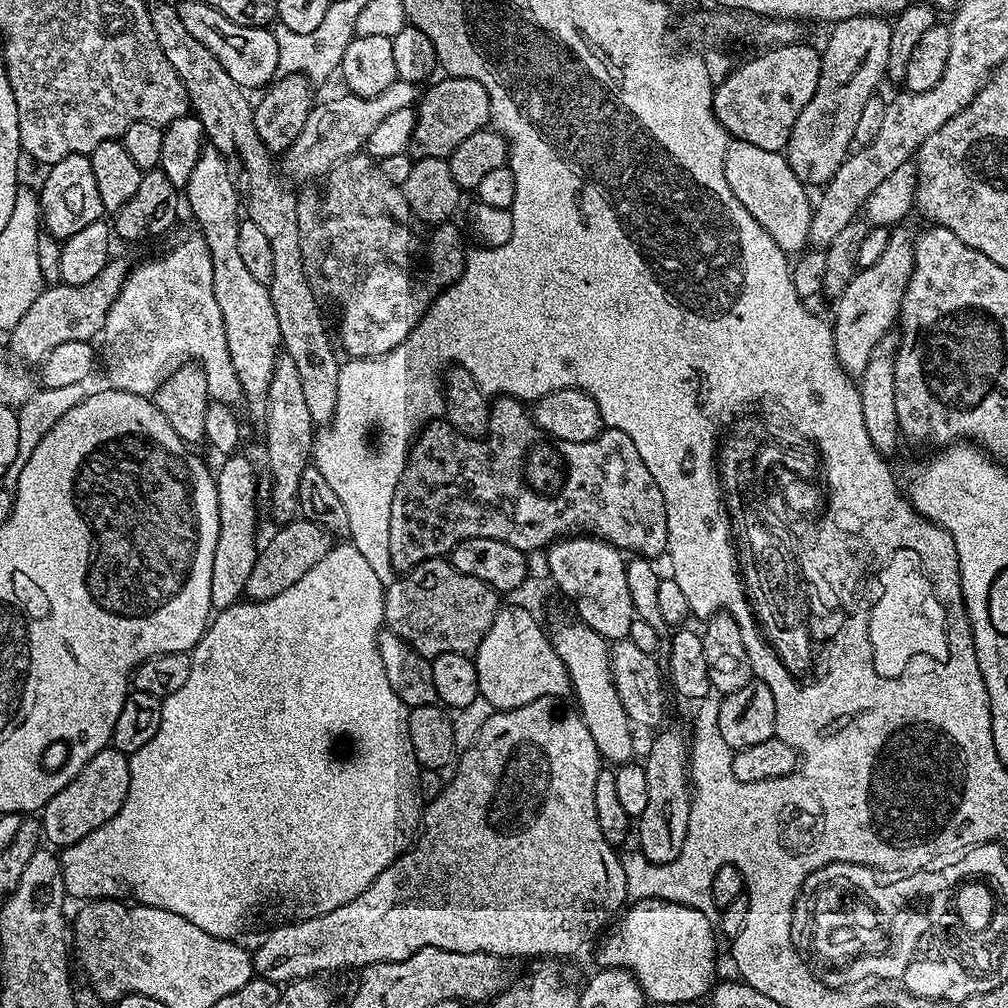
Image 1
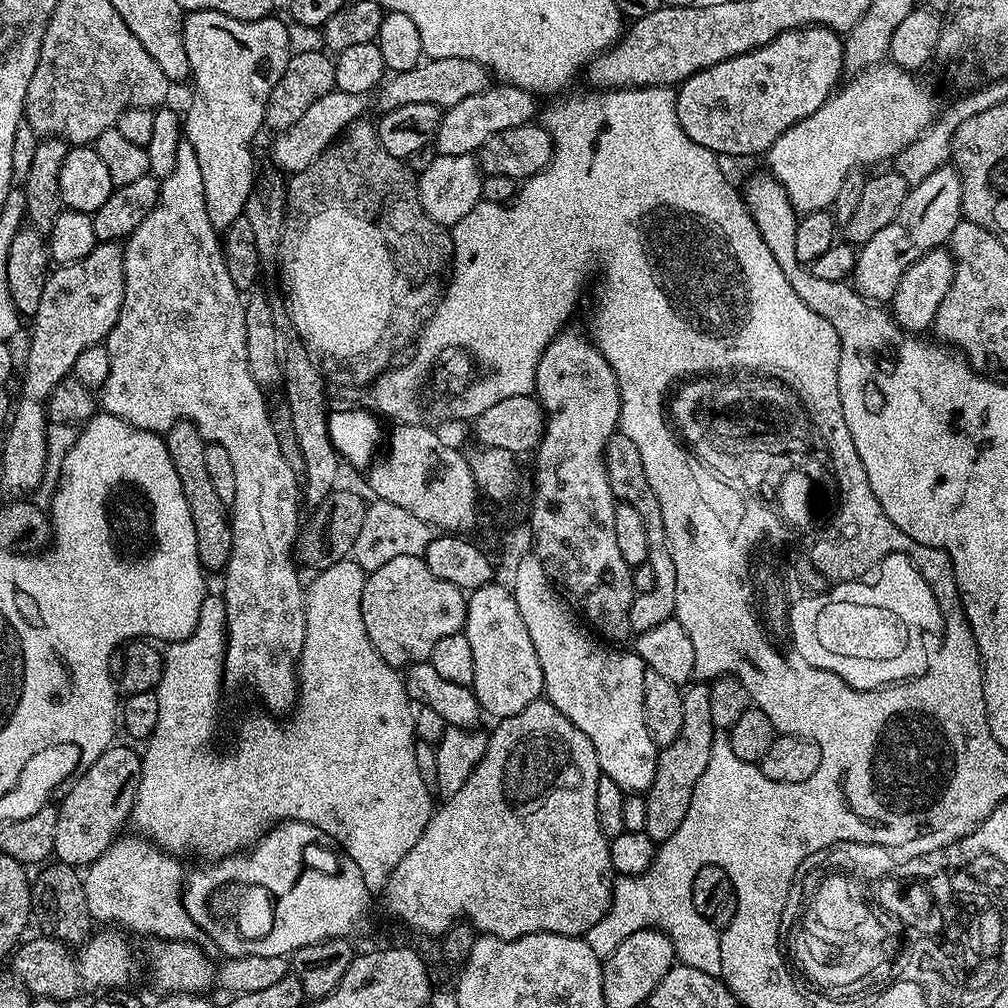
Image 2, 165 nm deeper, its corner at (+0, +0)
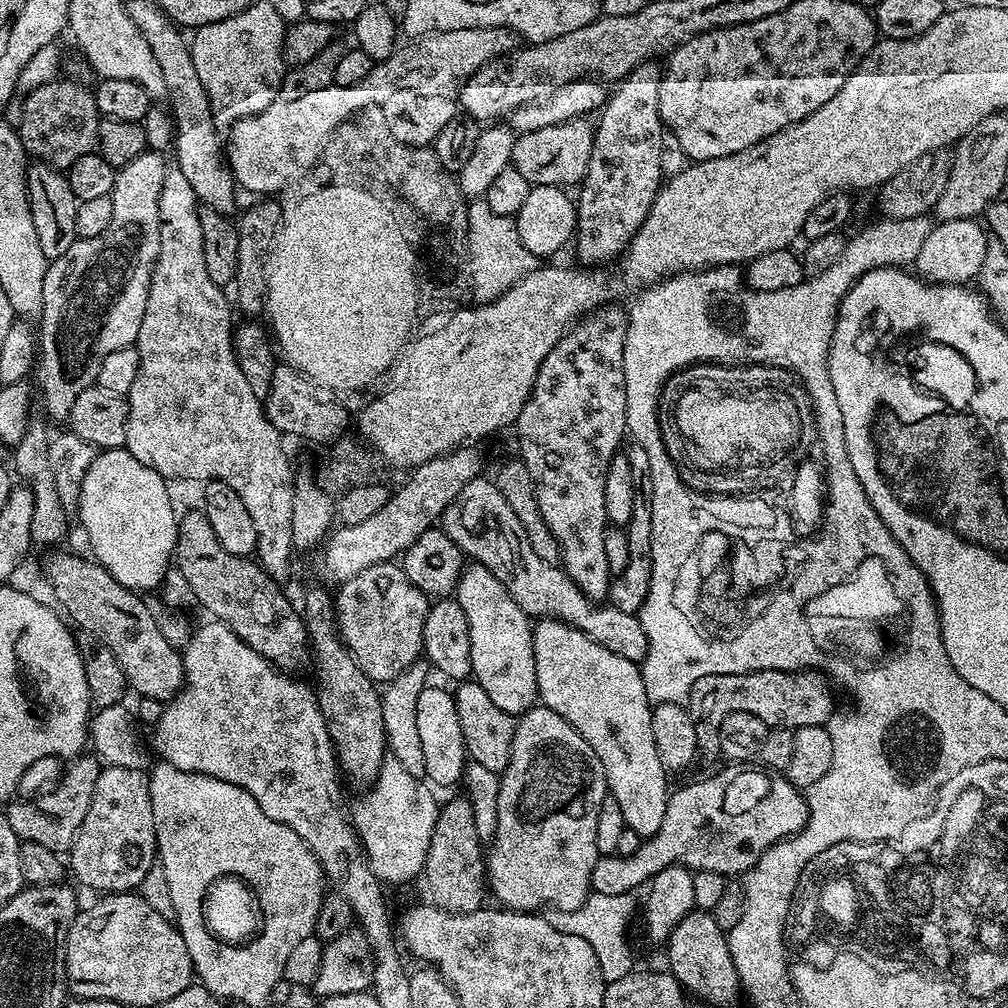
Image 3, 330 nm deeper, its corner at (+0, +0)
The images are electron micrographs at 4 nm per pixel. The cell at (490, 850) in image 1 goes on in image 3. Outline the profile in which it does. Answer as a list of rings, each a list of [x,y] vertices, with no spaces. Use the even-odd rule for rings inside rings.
[[[533,706],[516,720],[508,765],[504,767],[502,779],[499,781],[499,795],[504,796],[504,821],[496,828],[496,841],[492,844],[492,853],[489,851],[486,856],[486,884],[490,892],[501,900],[499,903],[505,909],[514,912],[535,913],[537,910],[544,910],[540,908],[548,908],[547,910],[557,912],[578,910],[588,901],[592,892],[594,866],[601,857],[594,837],[598,834],[598,806],[602,806],[602,798],[606,795],[606,781],[604,771],[600,769],[598,754],[594,754],[594,750],[590,750],[586,738],[582,738],[582,734],[578,734],[578,730],[574,730],[574,726],[570,726],[570,722],[566,722],[566,718],[554,714],[554,710],[549,708]]]

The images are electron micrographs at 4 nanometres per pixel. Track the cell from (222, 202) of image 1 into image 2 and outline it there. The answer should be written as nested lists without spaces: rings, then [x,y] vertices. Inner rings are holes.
[[[198,10],[197,12],[189,12],[184,17],[184,45],[186,46],[186,58],[188,59],[188,71],[190,73],[191,83],[196,83],[196,92],[200,95],[200,101],[193,106],[182,120],[182,136],[190,145],[194,146],[194,154],[198,158],[198,170],[202,170],[202,190],[204,191],[204,201],[206,202],[206,214],[210,214],[210,222],[218,230],[229,228],[232,223],[240,216],[245,215],[246,209],[249,207],[250,201],[254,196],[254,176],[252,180],[252,139],[256,136],[256,131],[261,127],[265,127],[266,106],[270,94],[274,90],[274,86],[278,82],[278,78],[282,78],[282,74],[288,65],[288,57],[290,55],[286,27],[280,22],[275,15],[269,14],[263,16],[260,20],[239,20],[238,18],[230,18],[221,12],[214,10]]]

